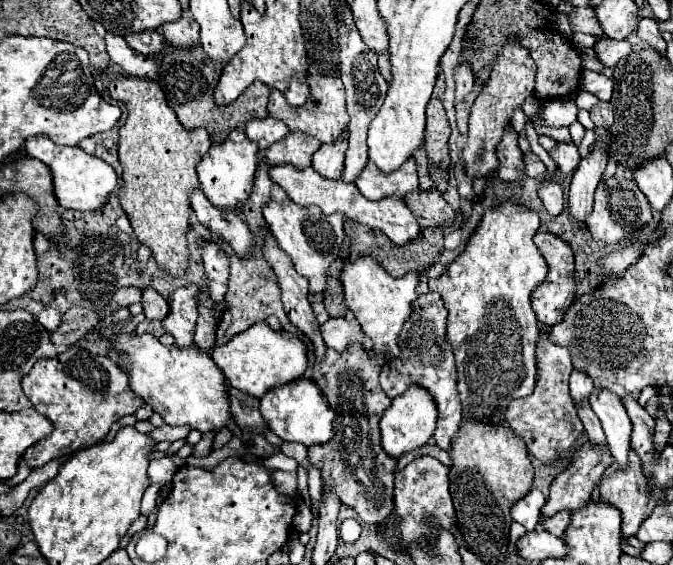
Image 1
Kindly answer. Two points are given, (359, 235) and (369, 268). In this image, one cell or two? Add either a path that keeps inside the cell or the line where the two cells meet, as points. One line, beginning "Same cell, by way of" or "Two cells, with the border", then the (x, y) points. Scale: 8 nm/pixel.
Two cells, with the border (348, 258), (356, 259), (359, 258), (359, 255), (370, 255), (392, 276), (400, 277), (408, 272), (417, 272), (419, 275)

